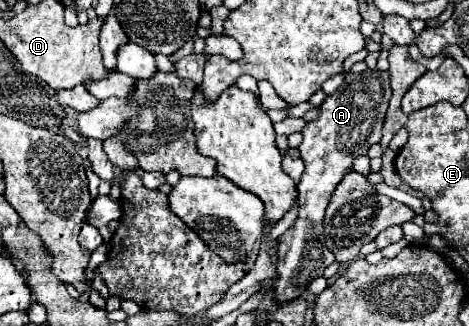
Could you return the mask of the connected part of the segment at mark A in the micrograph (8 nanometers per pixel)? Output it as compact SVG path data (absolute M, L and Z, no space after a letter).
M379 72L381 82L375 82L377 76L371 80L373 82L367 82L367 78L365 82L343 82L319 106L319 116L303 128L303 142L297 146L299 156L305 162L305 172L297 184L299 214L293 226L279 238L279 264L273 290L275 302L293 302L315 278L323 276L323 270L329 264L335 262L323 236L325 210L337 184L353 168L353 160L365 156L373 144L381 142L381 128L391 98L389 72Z

